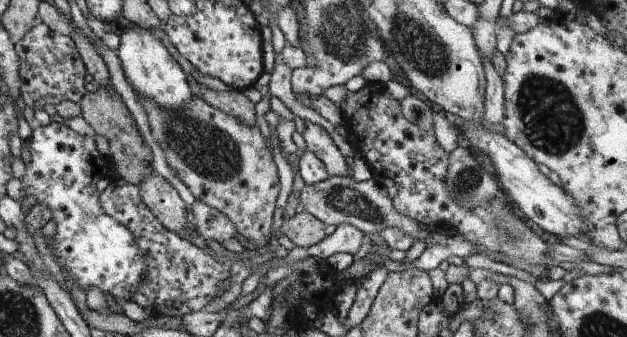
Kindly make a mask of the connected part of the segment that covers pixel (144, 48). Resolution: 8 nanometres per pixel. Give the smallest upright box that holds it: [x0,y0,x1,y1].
[117,23,193,109]

